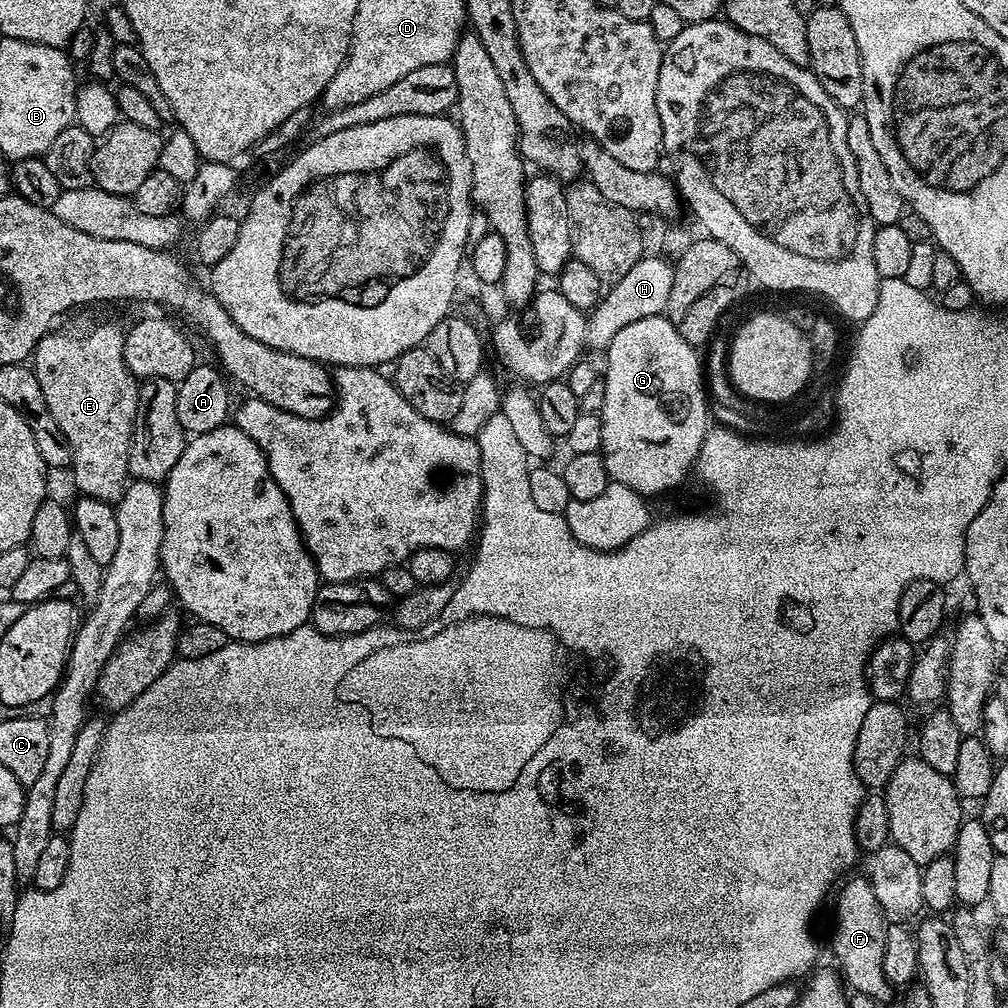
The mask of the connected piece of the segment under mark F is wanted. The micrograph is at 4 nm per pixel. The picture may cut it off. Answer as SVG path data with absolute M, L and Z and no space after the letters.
M849 875L839 885L840 893L839 888L835 893L836 925L832 928L832 952L840 963L839 975L852 992L866 994L866 998L884 1002L890 999L894 992L894 986L888 981L880 965L882 954L886 954L888 929L884 911L882 906L878 906L878 898L874 898L874 890L867 875L856 875Z

